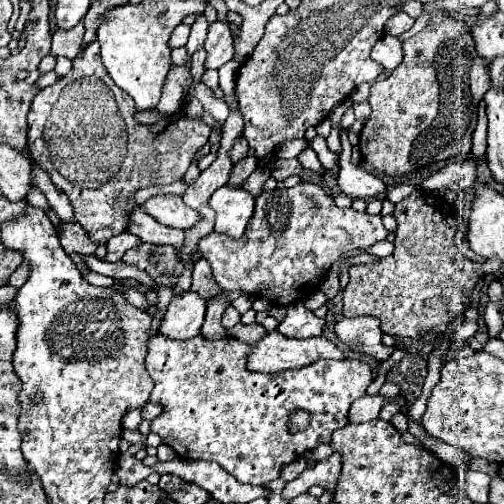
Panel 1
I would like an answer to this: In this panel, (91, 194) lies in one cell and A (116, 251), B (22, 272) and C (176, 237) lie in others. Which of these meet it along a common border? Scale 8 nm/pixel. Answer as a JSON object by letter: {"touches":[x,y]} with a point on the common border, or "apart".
{"A":{"touches":[114,235]},"B":"apart","C":{"touches":[127,217]}}

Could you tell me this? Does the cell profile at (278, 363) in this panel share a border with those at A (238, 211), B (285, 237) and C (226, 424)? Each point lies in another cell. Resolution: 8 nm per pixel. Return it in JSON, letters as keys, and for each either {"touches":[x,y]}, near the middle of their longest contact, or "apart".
{"A":"apart","B":"apart","C":{"touches":[287,368]}}

